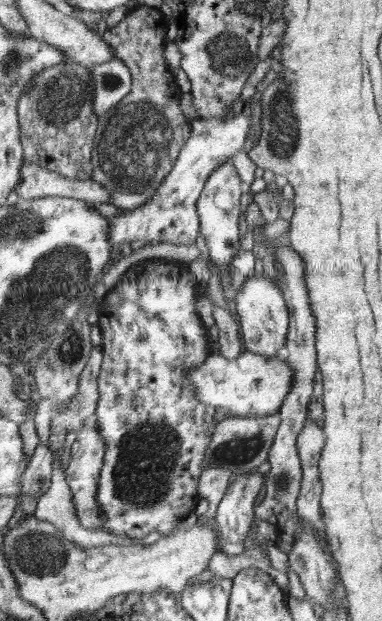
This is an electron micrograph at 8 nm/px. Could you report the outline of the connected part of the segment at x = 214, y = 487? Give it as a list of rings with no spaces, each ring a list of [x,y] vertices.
[[[206,468],[200,475],[198,494],[200,498],[208,500],[208,510],[197,518],[201,524],[216,522],[217,508],[230,484],[231,476],[231,471],[226,468]]]

